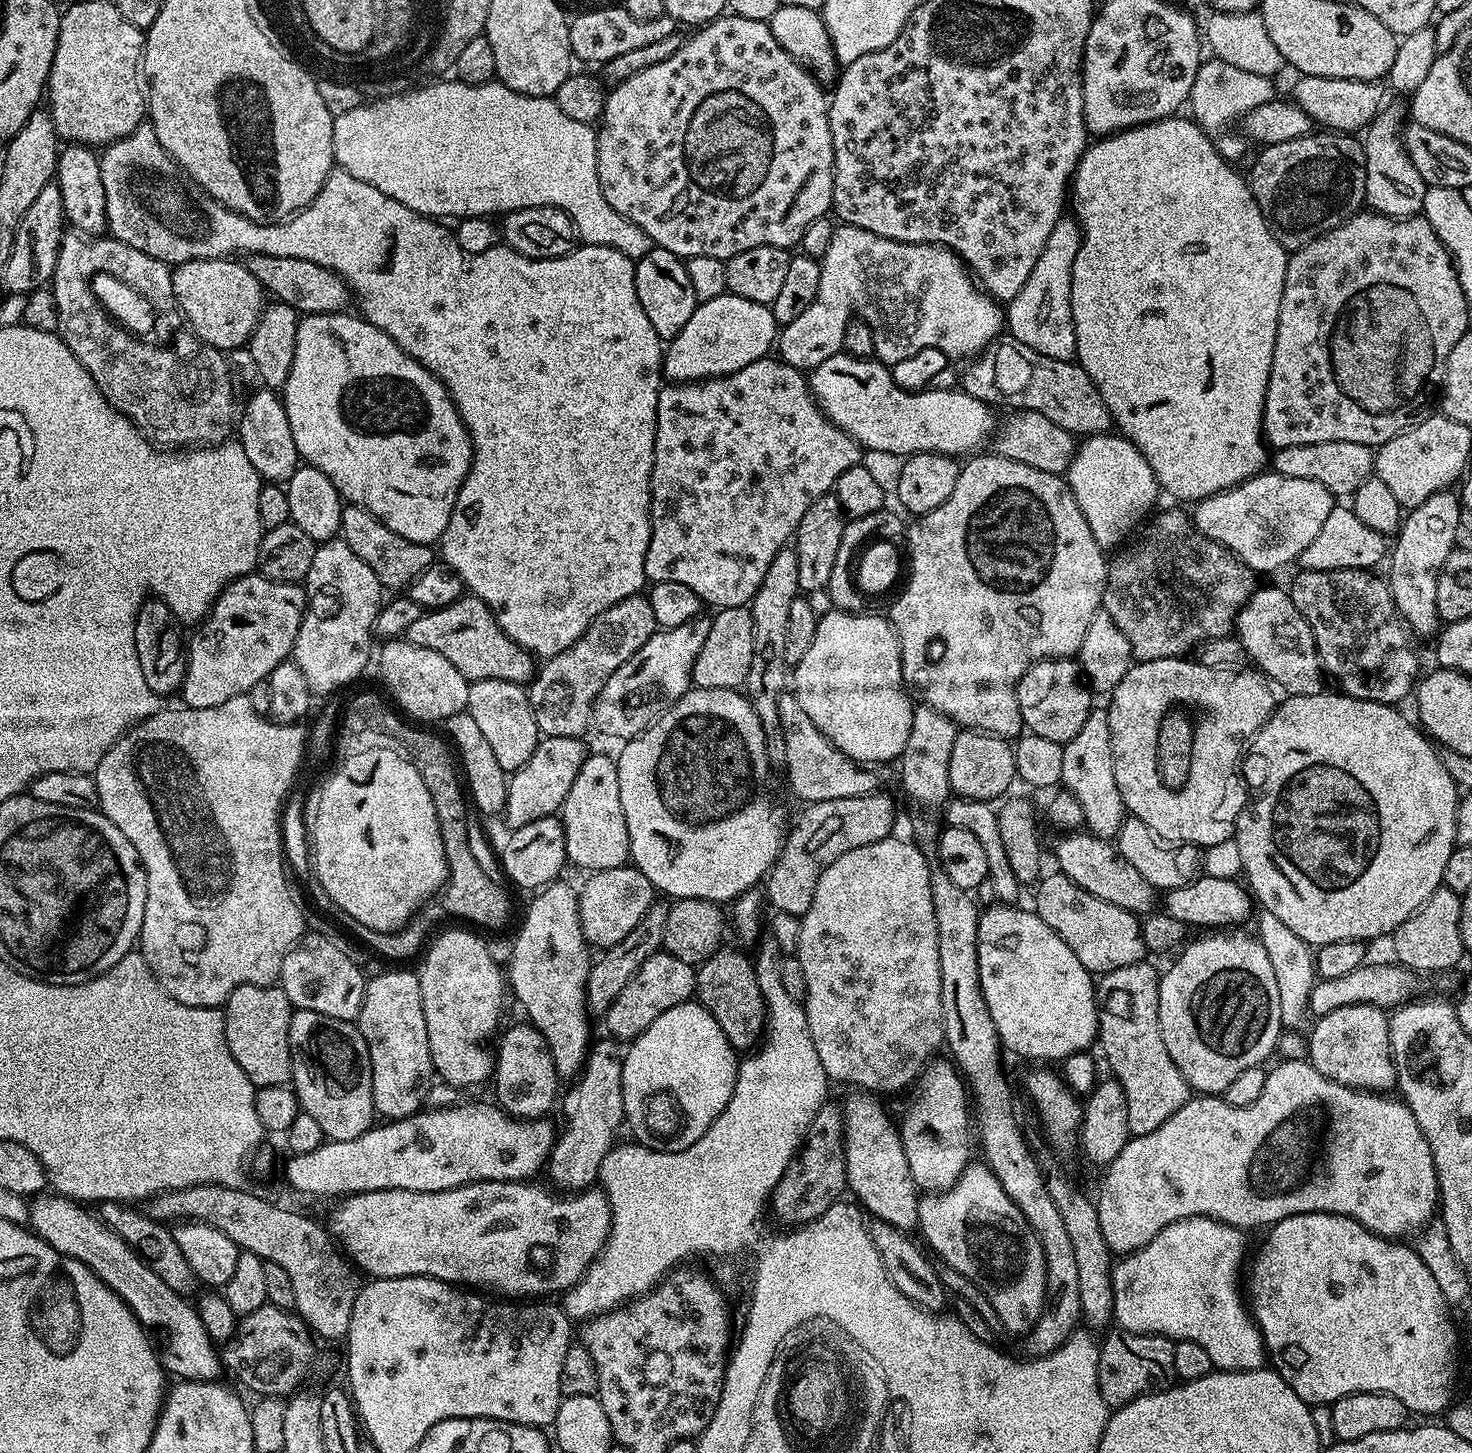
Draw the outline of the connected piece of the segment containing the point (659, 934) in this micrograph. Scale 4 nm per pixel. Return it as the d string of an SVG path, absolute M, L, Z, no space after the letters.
M652 903L650 910L646 910L642 922L638 922L638 926L634 926L634 930L630 930L630 934L626 934L626 938L622 938L622 942L603 949L599 953L600 960L599 956L593 959L590 974L586 978L586 998L588 999L589 1013L603 1014L607 1012L608 1007L614 1002L614 998L618 998L622 986L626 986L626 982L630 982L630 978L634 978L634 974L640 969L642 962L646 962L646 958L650 958L654 953L663 949L668 910L667 903Z

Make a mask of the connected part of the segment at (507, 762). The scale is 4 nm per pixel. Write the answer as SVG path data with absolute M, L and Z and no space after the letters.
M474 680L468 685L468 706L466 715L478 722L486 742L494 749L494 759L506 773L517 772L530 754L539 746L542 733L538 722L534 722L534 710L528 701L527 691L514 682L501 680Z

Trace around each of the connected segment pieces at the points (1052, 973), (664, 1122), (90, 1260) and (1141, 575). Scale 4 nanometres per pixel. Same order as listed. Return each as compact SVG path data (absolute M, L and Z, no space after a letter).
M997 902L981 911L978 922L978 978L982 982L982 994L986 998L990 1018L994 1018L994 1026L1000 1035L1000 1043L1007 1051L1009 1048L1016 1056L1025 1056L1028 1060L1040 1060L1036 1062L1048 1062L1044 1060L1063 1062L1067 1056L1088 1052L1091 1044L1093 1047L1097 1043L1098 1014L1096 1013L1094 976L1086 970L1086 966L1082 966L1082 962L1078 962L1078 958L1074 958L1074 950L1070 950L1070 946L1066 946L1066 942L1062 942L1062 938L1058 938L1058 934L1054 934L1054 930L1050 930L1050 926L1046 926L1046 922L1042 922L1042 918L1036 915L1035 911L1028 909L1027 912L1026 909L1020 907Z
M679 1004L658 1014L622 1056L626 1128L639 1143L655 1151L686 1150L726 1110L736 1085L737 1067L737 1049L701 1004Z
M41 1194L28 1205L27 1223L31 1231L56 1252L82 1262L110 1290L126 1302L145 1332L154 1341L160 1366L169 1377L181 1380L216 1380L222 1372L222 1356L216 1352L202 1318L191 1299L177 1294L147 1268L142 1258L114 1230L104 1225L99 1215L87 1212L83 1203L59 1194Z
M1168 508L1159 512L1113 555L1117 555L1113 560L1111 557L1107 561L1108 577L1104 583L1102 608L1114 618L1122 634L1126 634L1136 662L1154 662L1158 658L1175 656L1184 658L1210 638L1233 635L1236 615L1258 587L1257 573L1243 564L1229 548L1199 532L1187 511Z

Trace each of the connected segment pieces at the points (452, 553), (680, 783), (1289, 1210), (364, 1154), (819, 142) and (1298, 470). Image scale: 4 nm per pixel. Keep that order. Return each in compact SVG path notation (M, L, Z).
M148 122L138 125L129 136L124 136L120 140L114 140L111 144L107 145L100 156L100 169L102 170L102 186L106 190L107 231L110 233L111 239L126 242L126 246L134 246L134 250L142 250L146 254L150 254L170 266L175 266L182 262L190 262L191 260L222 260L231 257L233 254L240 254L236 252L244 252L243 255L245 257L253 256L254 254L268 254L270 256L277 256L278 258L306 258L306 262L318 262L318 266L326 266L330 270L334 270L348 283L355 303L356 300L360 303L358 312L363 319L369 320L374 326L378 326L378 330L390 334L390 338L394 338L394 342L398 342L398 346L402 346L402 350L406 350L406 354L410 354L410 358L414 358L419 364L426 366L426 370L430 370L444 383L472 439L472 465L468 471L468 477L465 478L462 482L462 486L458 490L458 498L454 502L454 510L450 514L450 522L446 522L446 530L440 535L438 552L440 548L441 554L444 555L441 556L443 563L449 564L450 567L456 571L458 578L462 578L465 589L488 607L494 614L494 618L498 622L500 629L502 629L515 644L522 646L536 658L547 658L562 654L567 648L574 646L574 642L578 642L578 638L582 638L582 634L590 626L590 622L594 622L594 618L598 614L602 614L602 610L606 610L626 598L645 591L646 577L644 575L644 567L646 566L646 550L650 546L650 534L652 533L652 467L654 466L654 442L656 441L656 411L658 410L658 394L662 387L662 369L664 366L665 349L662 347L660 335L656 333L654 326L650 326L650 318L646 318L646 314L642 310L642 302L638 302L635 260L630 259L626 254L622 254L610 246L594 246L593 244L585 243L581 243L573 252L567 252L564 256L550 258L549 260L531 260L507 246L495 246L486 250L484 253L467 253L466 250L462 250L456 241L455 231L453 231L451 227L448 229L447 226L444 225L447 223L441 222L439 219L431 216L418 214L414 210L410 210L410 206L402 206L402 202L398 202L394 198L382 194L382 190L374 190L374 186L370 186L370 182L362 182L358 178L354 178L354 174L343 170L333 170L326 178L326 182L322 186L322 190L319 194L317 194L305 208L300 209L300 211L295 213L291 218L279 222L251 220L242 214L231 212L230 209L219 204L210 194L206 194L199 188L195 182L180 169L180 165L176 163L173 156L168 155L168 151L160 145L158 142L158 134L154 134L152 125Z
M693 687L687 692L682 699L674 702L674 706L670 706L665 712L655 720L641 736L633 736L631 740L623 745L624 748L620 752L620 756L615 757L616 769L618 770L618 794L622 794L622 814L626 814L626 830L630 834L630 850L632 855L630 857L631 863L641 872L646 874L646 878L650 878L653 889L657 893L665 892L666 895L672 896L676 900L685 900L686 898L702 898L703 900L713 900L718 905L723 905L725 902L731 902L737 896L742 895L748 888L757 887L767 877L768 871L771 870L772 864L778 857L780 857L780 848L784 845L784 837L786 835L785 825L780 825L776 821L776 804L772 801L772 792L768 789L768 771L770 765L768 762L768 751L766 750L766 734L762 730L762 722L758 718L758 714L754 714L752 709L752 702L748 699L743 691L735 688L715 688L714 690L706 690L705 688Z
M1284 1058L1280 1062L1281 1064L1276 1069L1268 1072L1266 1087L1262 1089L1262 1098L1258 1098L1258 1102L1250 1102L1250 1106L1230 1106L1219 1095L1196 1094L1186 1101L1182 1110L1170 1114L1170 1118L1166 1118L1166 1122L1162 1122L1158 1130L1150 1130L1150 1134L1132 1136L1128 1144L1122 1146L1118 1158L1114 1158L1106 1165L1105 1172L1108 1173L1105 1174L1104 1181L1100 1184L1100 1197L1095 1197L1094 1200L1102 1238L1106 1238L1109 1253L1136 1252L1142 1246L1149 1244L1166 1226L1191 1216L1209 1216L1212 1220L1220 1220L1235 1228L1251 1230L1251 1228L1262 1227L1263 1229L1265 1226L1277 1224L1282 1218L1294 1214L1325 1212L1349 1216L1362 1226L1366 1226L1366 1230L1389 1238L1408 1238L1404 1236L1410 1235L1411 1232L1419 1233L1433 1219L1440 1199L1434 1158L1430 1154L1430 1146L1418 1122L1414 1122L1414 1114L1410 1106L1405 1104L1403 1099L1395 1095L1392 1097L1392 1094L1366 1092L1328 1080L1322 1074L1318 1074L1318 1070L1314 1070L1314 1066L1308 1063L1307 1059Z
M492 1102L452 1104L449 1108L432 1108L429 1112L421 1110L401 1120L377 1123L358 1134L358 1138L328 1140L312 1153L289 1155L284 1176L296 1192L305 1192L308 1196L336 1196L335 1198L378 1190L437 1192L483 1180L531 1181L535 1177L532 1175L547 1165L552 1144L558 1135L557 1129L552 1129L550 1121L548 1118L518 1120Z
M731 14L719 16L717 20L711 20L709 24L699 27L694 36L688 36L684 45L678 50L674 50L674 54L670 54L670 58L666 58L666 62L658 62L658 66L646 66L646 70L638 70L630 78L619 81L615 85L616 88L607 93L604 97L604 112L598 121L598 131L596 134L596 165L598 166L598 182L602 186L602 194L606 198L606 202L610 202L610 206L614 206L614 210L618 210L618 214L622 214L624 219L634 222L646 235L652 239L653 245L658 248L670 250L670 254L681 258L689 256L697 256L703 254L709 258L718 258L727 262L730 258L734 258L734 254L742 254L742 250L754 250L754 246L774 246L775 248L795 249L799 245L802 234L806 234L806 226L810 226L810 222L814 222L818 218L828 216L832 206L832 191L834 190L834 138L830 138L830 122L828 121L828 101L829 93L826 91L825 85L821 84L808 69L803 68L801 64L794 58L790 58L790 54L786 54L786 50L782 50L782 46L778 46L778 38L774 38L771 23L755 20L754 18L738 18Z
M1314 442L1306 446L1286 446L1275 449L1270 456L1275 472L1286 477L1310 478L1322 482L1337 498L1351 497L1374 472L1374 452L1367 444L1358 442Z

